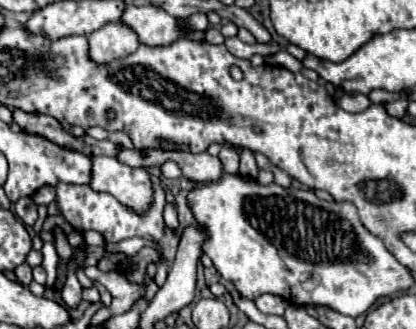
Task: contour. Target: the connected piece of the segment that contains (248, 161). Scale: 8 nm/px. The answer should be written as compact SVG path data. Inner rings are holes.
M250 149L240 151L240 175L246 179L256 179L256 175L258 175L254 153Z

